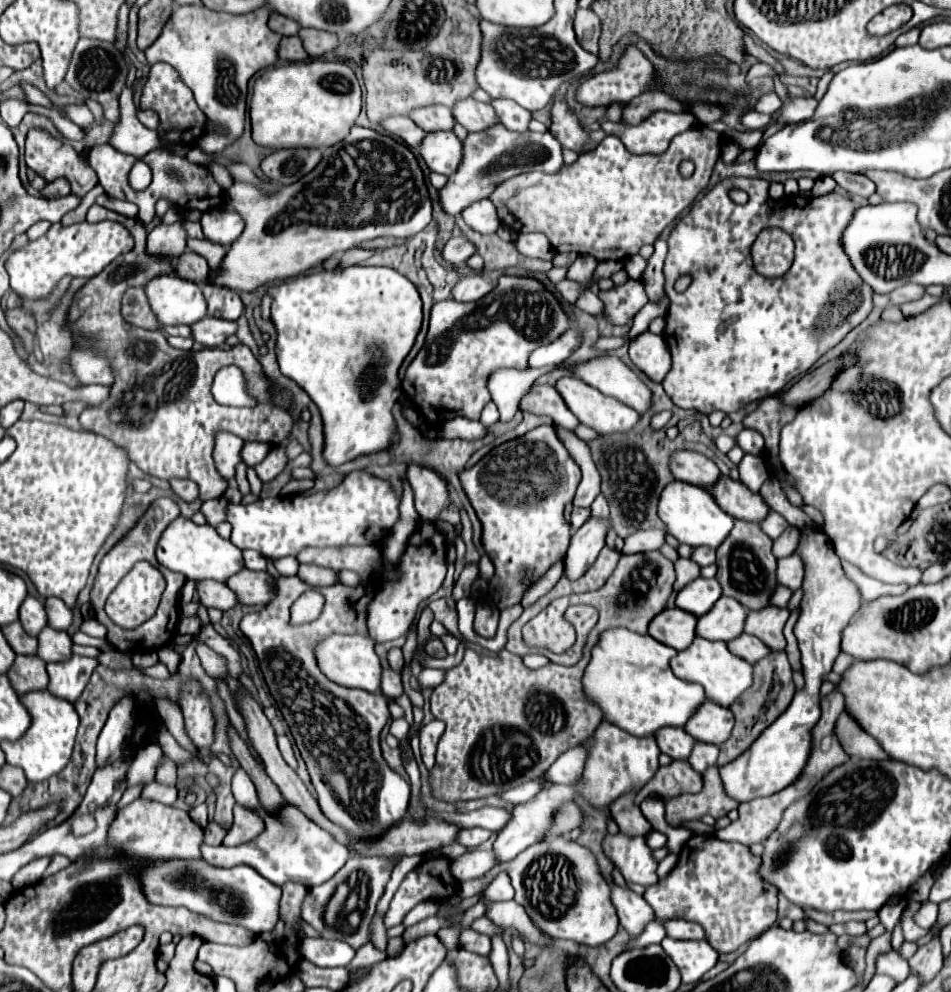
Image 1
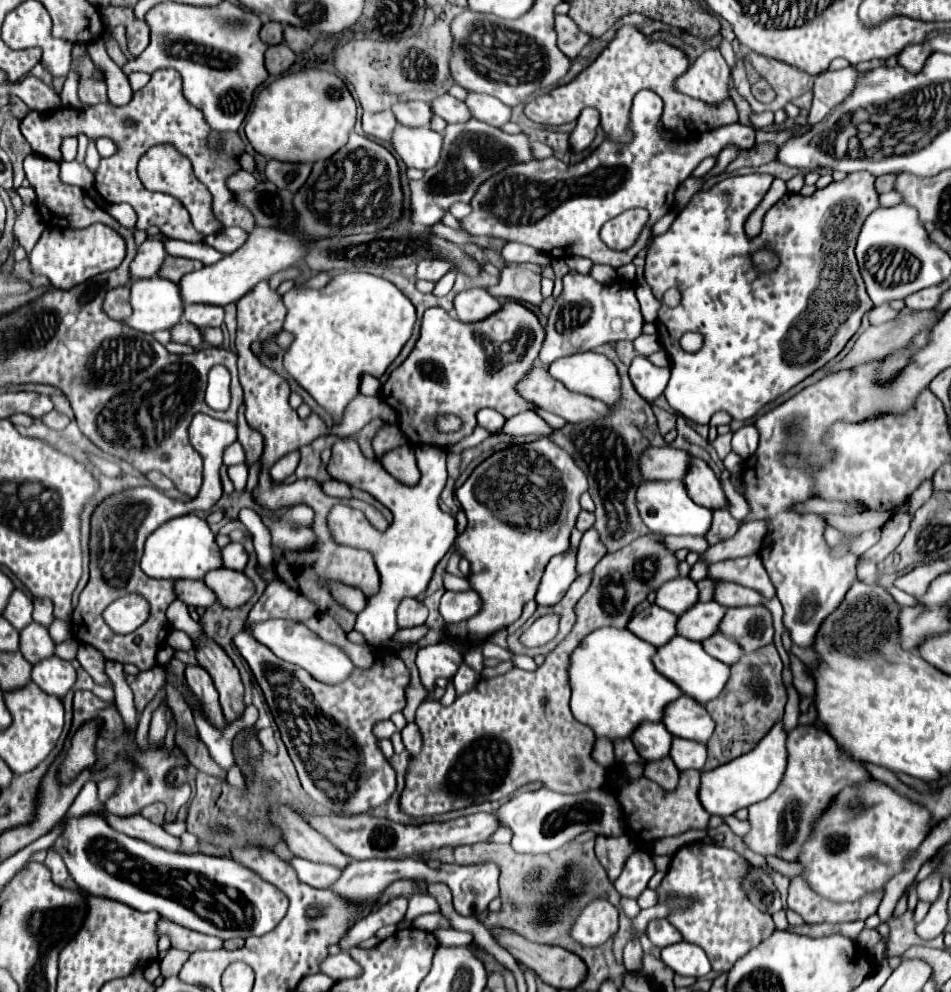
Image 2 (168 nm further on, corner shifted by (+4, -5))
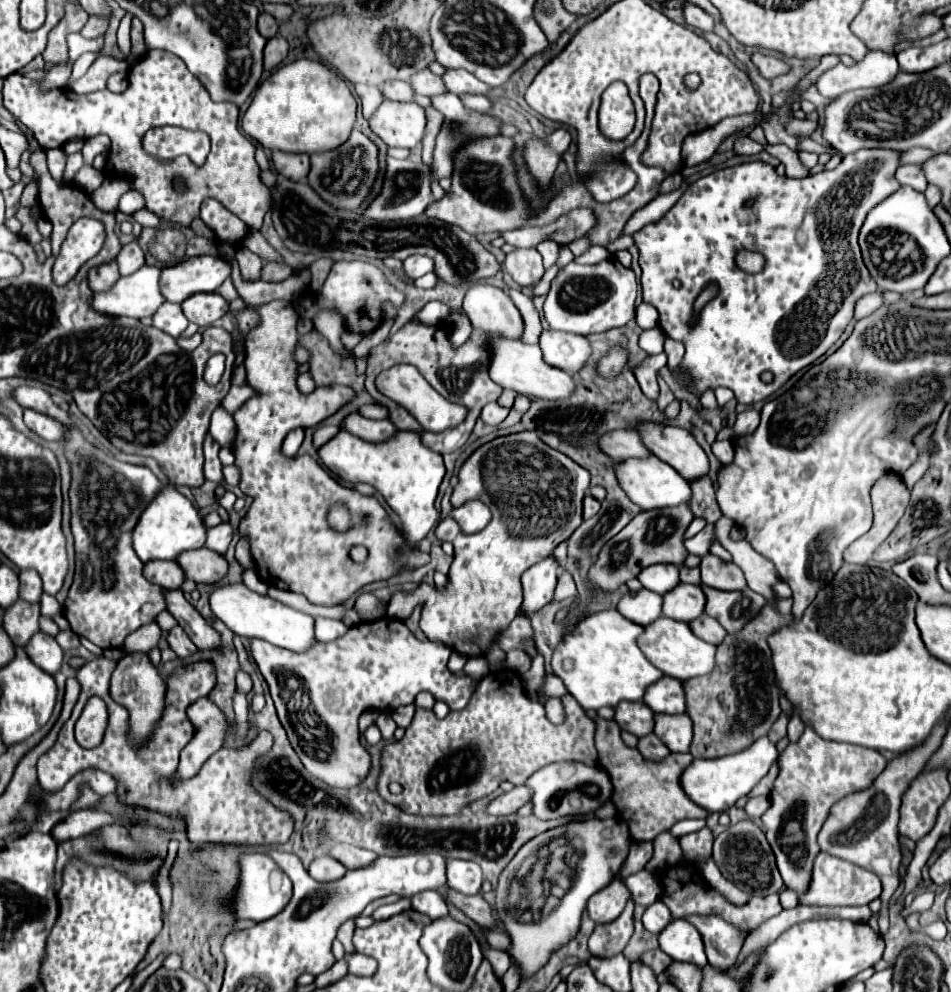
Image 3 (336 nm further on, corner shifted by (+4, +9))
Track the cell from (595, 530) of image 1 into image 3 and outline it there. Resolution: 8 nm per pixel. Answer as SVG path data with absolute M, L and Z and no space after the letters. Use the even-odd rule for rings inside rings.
M550 556L522 574L520 580L524 592L524 602L520 606L522 614L532 616L552 600L558 582L558 568L560 564Z

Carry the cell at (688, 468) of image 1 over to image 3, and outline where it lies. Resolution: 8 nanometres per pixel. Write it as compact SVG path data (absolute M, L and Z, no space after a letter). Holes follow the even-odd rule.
M612 430L610 434L604 434L598 438L598 448L614 458L614 462L622 462L626 458L646 458L650 456L650 450L642 444L640 434L634 430Z

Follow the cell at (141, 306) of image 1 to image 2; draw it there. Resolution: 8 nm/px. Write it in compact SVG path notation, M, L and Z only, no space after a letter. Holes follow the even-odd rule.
M114 288L106 294L104 300L104 308L106 314L116 320L116 322L124 322L126 318L132 316L132 306L130 306L130 288Z

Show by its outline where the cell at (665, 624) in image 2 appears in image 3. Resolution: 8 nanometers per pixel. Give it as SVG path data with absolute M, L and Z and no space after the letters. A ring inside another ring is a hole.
M640 588L638 592L624 594L622 600L618 602L618 610L628 620L640 626L648 626L650 622L662 616L662 596L652 590Z

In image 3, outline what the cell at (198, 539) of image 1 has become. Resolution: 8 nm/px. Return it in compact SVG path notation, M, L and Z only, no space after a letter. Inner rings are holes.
M172 484L162 486L162 490L154 496L154 502L144 508L132 530L132 546L142 562L174 560L184 550L202 548L204 540L206 526L202 524L202 516L198 514L194 504L186 496L182 496Z

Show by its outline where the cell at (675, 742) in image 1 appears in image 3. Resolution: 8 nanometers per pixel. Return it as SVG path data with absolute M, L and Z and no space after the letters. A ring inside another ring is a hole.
M618 702L614 708L614 720L622 730L640 738L652 732L654 712L642 702Z

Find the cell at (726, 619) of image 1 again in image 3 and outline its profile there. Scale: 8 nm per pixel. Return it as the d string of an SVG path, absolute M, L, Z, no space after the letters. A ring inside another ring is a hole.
M680 584L664 596L662 614L668 618L676 618L680 622L692 622L704 612L706 596L700 586Z

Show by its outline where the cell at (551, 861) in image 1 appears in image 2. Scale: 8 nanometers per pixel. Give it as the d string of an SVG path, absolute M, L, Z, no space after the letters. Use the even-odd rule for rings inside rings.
M604 898L592 900L580 910L570 928L570 938L582 946L596 948L610 940L618 930L618 910Z

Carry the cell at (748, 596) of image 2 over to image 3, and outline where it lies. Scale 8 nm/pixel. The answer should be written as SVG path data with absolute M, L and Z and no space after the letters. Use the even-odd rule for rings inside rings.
M706 554L700 564L702 570L702 582L706 586L718 588L718 590L742 590L746 588L744 572L734 562L722 562L720 558Z

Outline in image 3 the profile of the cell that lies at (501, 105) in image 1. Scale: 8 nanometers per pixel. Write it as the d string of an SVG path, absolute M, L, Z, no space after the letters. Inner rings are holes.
M446 70L442 80L446 90L454 94L462 94L462 92L486 94L490 90L484 82L478 82L478 78L474 78L474 74L470 74L468 70Z

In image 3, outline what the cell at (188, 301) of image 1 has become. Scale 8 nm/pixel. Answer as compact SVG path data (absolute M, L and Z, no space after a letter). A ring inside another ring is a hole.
M142 266L130 276L118 278L108 292L94 292L92 304L96 312L108 316L144 318L152 316L154 310L164 302L158 286L160 268Z

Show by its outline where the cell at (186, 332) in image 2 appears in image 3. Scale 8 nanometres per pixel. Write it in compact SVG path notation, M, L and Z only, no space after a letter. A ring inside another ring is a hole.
M164 302L152 316L152 326L178 338L186 326L188 326L188 320L180 308L180 304L170 304L170 302Z

